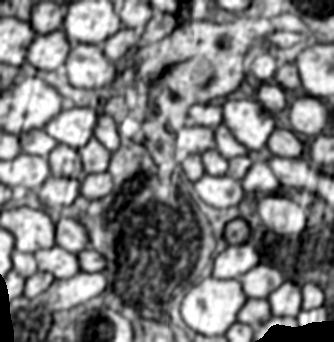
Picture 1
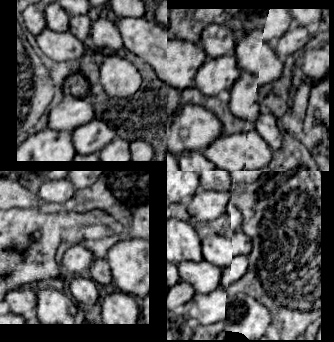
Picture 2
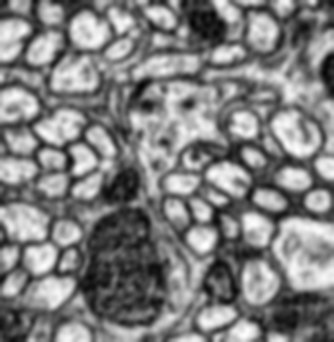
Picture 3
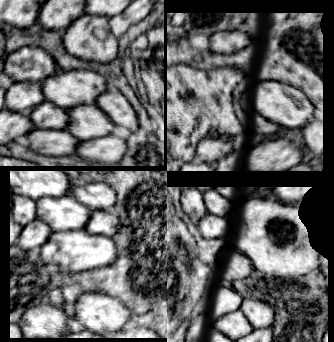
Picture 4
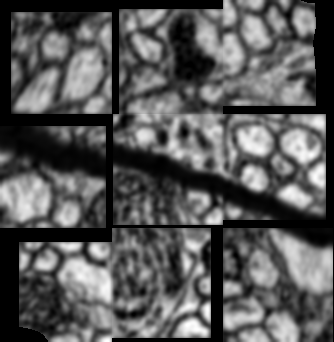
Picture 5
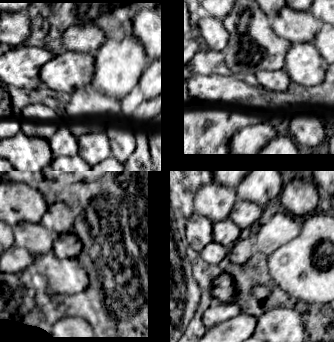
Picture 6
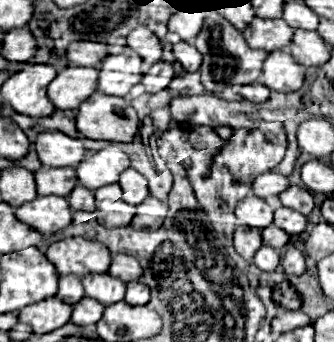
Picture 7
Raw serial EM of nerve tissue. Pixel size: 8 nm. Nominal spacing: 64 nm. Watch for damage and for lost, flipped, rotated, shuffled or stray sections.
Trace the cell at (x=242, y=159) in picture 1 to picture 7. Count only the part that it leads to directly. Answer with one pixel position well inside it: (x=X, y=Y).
(x=294, y=262)

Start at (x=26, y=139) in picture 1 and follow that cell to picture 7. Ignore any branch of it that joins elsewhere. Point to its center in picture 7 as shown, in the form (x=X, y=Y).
(x=61, y=182)

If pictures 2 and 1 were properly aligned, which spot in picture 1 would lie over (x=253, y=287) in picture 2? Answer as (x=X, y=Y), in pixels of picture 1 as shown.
(x=117, y=303)

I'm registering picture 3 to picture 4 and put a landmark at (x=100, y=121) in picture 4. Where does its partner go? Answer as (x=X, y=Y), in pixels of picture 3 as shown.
(x=95, y=158)

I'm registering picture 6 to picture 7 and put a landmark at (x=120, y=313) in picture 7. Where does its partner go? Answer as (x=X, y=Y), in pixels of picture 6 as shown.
(x=53, y=268)

